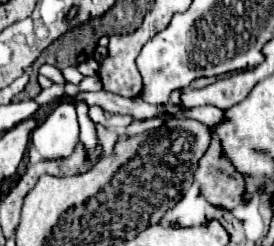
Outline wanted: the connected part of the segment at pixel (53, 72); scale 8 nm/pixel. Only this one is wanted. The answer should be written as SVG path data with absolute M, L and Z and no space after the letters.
M44 64L39 69L39 74L49 78L53 83L63 83L64 76L62 72L55 66Z

